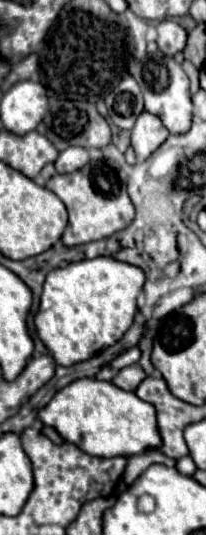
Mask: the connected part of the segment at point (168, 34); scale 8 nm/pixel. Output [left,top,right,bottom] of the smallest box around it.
[157,19,187,57]

